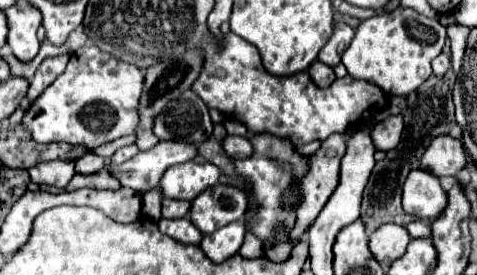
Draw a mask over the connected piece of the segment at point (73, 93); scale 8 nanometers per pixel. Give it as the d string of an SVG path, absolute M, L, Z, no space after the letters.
M84 45L70 55L66 71L28 107L22 125L28 133L32 129L32 139L38 143L66 141L70 145L96 149L118 137L136 133L140 123L138 105L142 89L142 69L104 53L96 45Z

